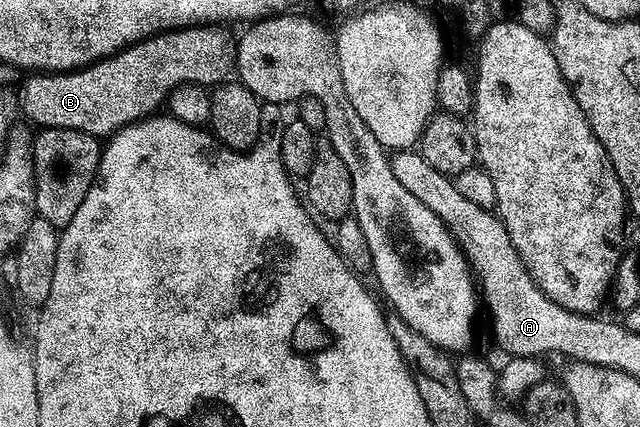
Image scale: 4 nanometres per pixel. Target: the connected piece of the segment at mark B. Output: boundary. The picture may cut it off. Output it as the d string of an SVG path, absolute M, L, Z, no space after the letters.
M216 23L174 28L171 32L160 32L158 36L140 40L138 44L85 68L30 75L30 80L21 88L21 108L41 128L70 128L98 138L108 138L126 124L156 113L166 103L167 93L179 84L216 86L228 81L237 63L237 40L225 28L228 27Z

